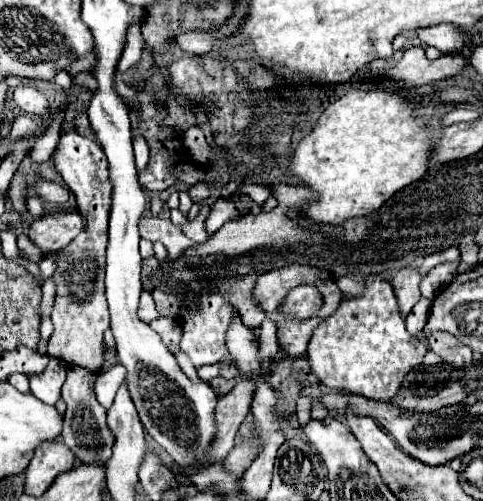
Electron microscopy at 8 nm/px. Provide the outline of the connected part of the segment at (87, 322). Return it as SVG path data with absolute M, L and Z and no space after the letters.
M65 131L59 137L53 153L53 163L67 187L77 199L77 211L83 217L81 233L63 249L57 251L59 267L53 273L57 283L55 305L51 319L55 331L49 339L47 353L65 363L77 363L89 371L99 371L103 363L103 333L109 329L109 309L105 299L105 249L111 211L111 181L109 167L101 145L77 131Z

